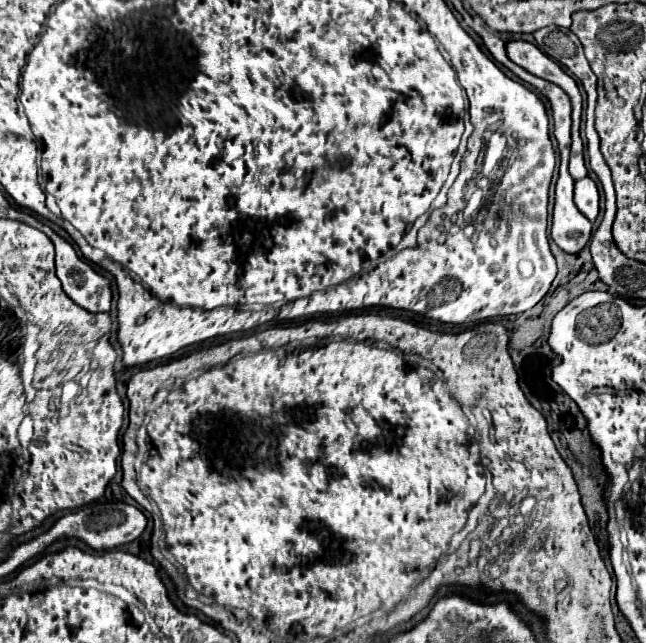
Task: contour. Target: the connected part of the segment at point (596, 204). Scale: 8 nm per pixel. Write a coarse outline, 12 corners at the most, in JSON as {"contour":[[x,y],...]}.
{"contour":[[582,178],[574,188],[574,204],[596,222],[600,192],[592,178]]}

